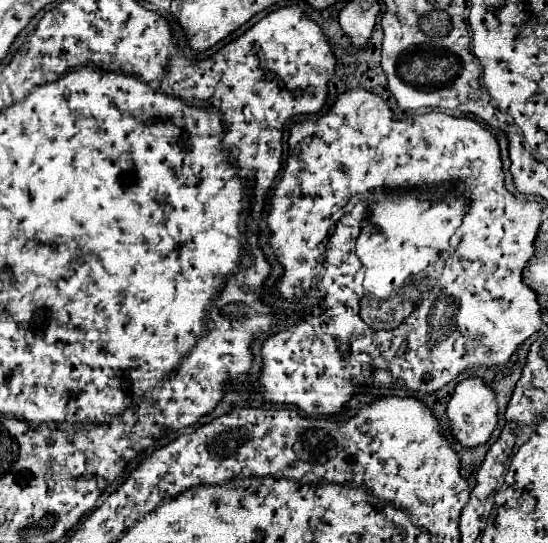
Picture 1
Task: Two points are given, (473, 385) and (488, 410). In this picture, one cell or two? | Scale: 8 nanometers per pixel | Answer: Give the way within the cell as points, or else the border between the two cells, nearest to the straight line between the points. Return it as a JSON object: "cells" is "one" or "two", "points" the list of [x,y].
{"cells":"one","points":[[486,404]]}

